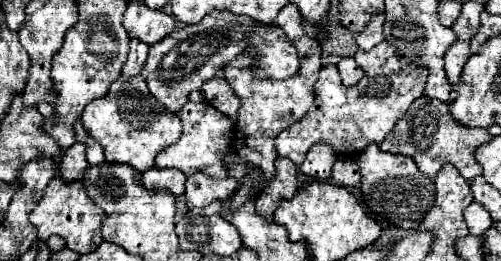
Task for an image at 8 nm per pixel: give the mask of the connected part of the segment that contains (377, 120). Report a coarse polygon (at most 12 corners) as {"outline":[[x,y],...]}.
{"outline":[[389,42],[357,50],[365,74],[322,66],[313,110],[275,138],[301,166],[317,142],[349,156],[381,144],[429,70]]}

